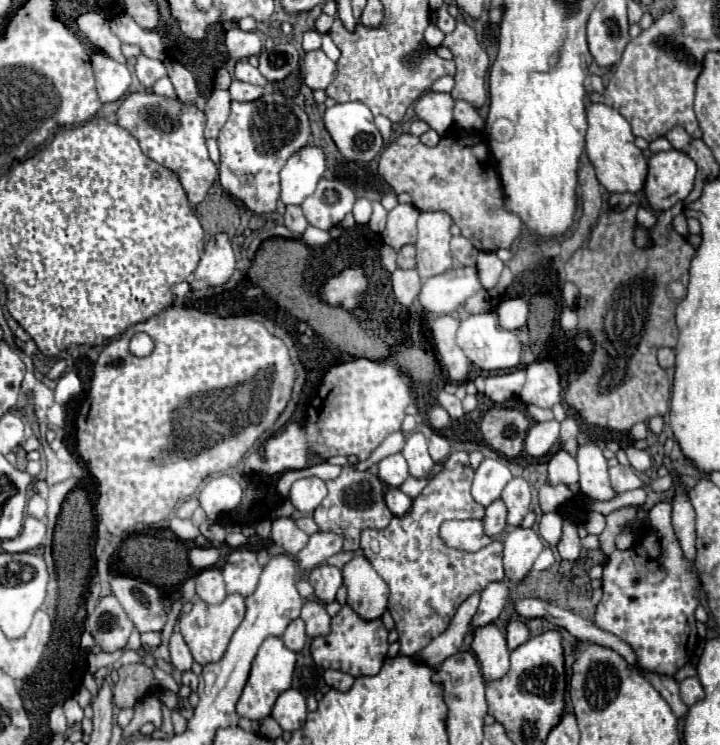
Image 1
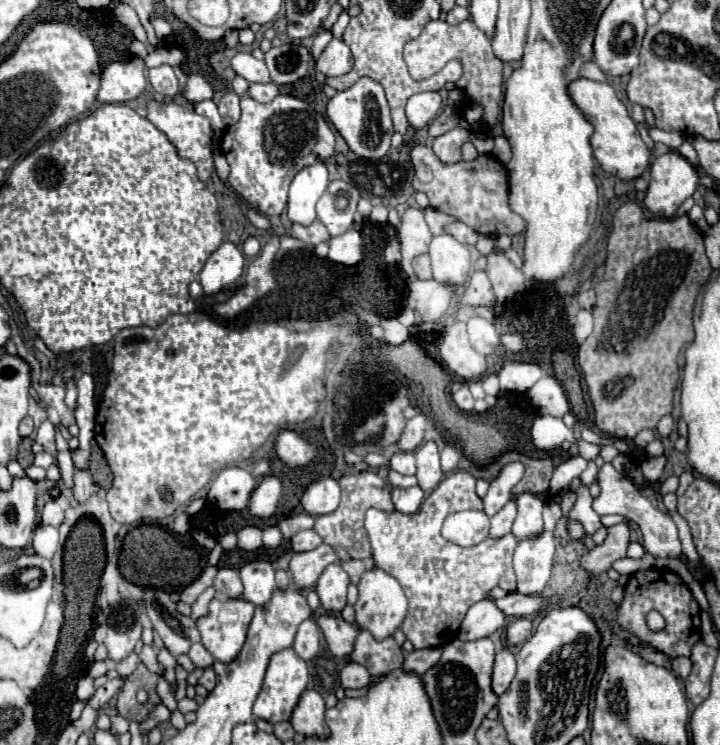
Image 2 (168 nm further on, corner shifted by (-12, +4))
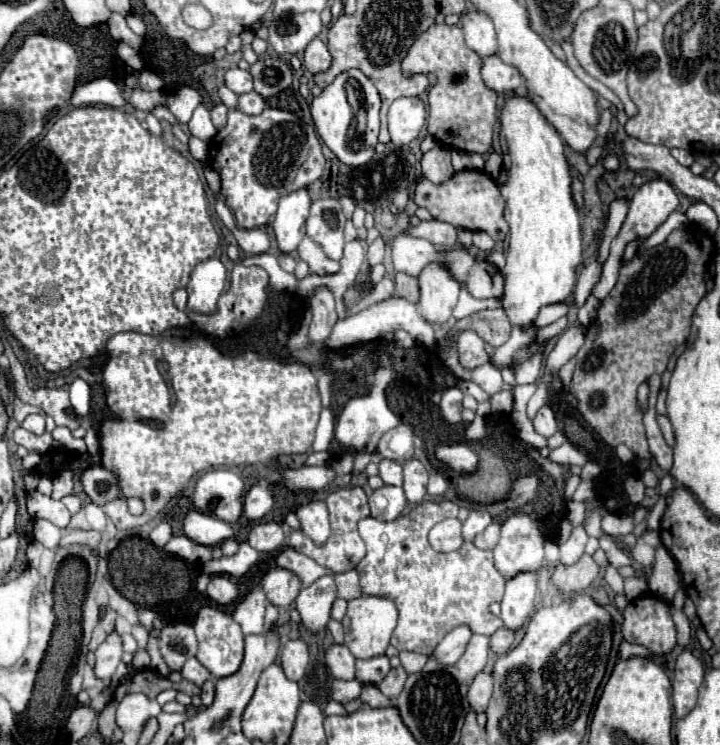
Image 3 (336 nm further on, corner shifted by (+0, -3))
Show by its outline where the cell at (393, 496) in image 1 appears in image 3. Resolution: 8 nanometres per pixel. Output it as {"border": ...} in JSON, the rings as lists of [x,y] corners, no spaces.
{"border":[[[384,485],[370,495],[370,515],[380,521],[394,521],[406,507],[402,487]]]}

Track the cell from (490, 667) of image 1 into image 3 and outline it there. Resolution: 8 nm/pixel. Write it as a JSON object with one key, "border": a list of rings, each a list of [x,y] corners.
{"border":[[[482,671],[482,673],[476,675],[476,679],[474,679],[474,683],[470,685],[470,691],[468,691],[468,703],[470,703],[472,711],[474,713],[486,711],[490,695],[492,695],[492,675]]]}

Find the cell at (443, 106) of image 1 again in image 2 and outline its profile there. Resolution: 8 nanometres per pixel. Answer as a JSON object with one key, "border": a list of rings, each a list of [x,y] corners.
{"border":[[[420,92],[414,94],[406,104],[408,122],[414,128],[424,128],[430,120],[434,120],[442,110],[442,96],[438,92]]]}

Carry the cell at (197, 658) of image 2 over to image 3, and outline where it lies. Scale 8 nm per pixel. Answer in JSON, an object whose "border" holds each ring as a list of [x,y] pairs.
{"border":[[[188,659],[186,665],[184,665],[184,669],[180,673],[182,673],[184,679],[188,679],[190,683],[194,683],[198,687],[202,687],[204,681],[208,681],[212,677],[212,673],[198,659]]]}

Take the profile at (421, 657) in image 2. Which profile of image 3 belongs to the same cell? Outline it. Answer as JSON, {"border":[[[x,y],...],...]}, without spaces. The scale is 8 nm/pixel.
{"border":[[[396,667],[396,669],[390,669],[390,673],[384,677],[384,681],[378,685],[378,689],[390,697],[390,699],[396,699],[404,687],[404,681],[406,681],[406,671],[402,667]]]}

